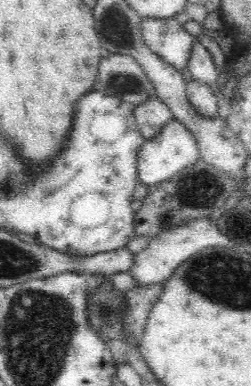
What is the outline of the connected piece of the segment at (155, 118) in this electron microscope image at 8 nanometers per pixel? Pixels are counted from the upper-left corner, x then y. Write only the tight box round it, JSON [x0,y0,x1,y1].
[133,97,173,139]

